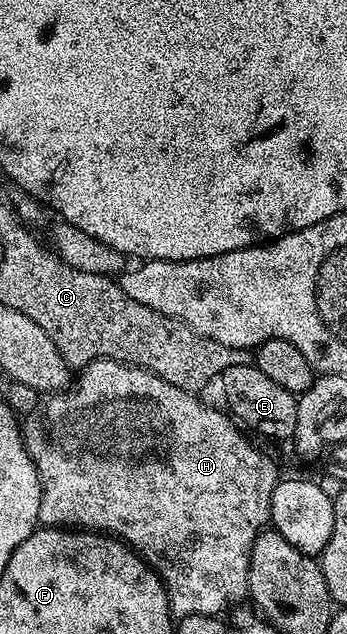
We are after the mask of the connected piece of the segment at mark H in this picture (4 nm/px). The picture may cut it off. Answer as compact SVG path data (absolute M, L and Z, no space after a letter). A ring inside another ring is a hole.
M95 359L78 372L77 378L66 390L62 393L48 394L44 398L47 400L40 405L39 411L33 412L21 423L23 444L27 447L28 457L35 462L41 481L40 524L43 527L97 531L122 539L150 567L158 569L159 578L167 586L171 614L175 617L184 615L219 617L224 614L223 610L226 612L228 608L242 600L239 598L247 595L247 574L253 541L259 532L271 523L273 489L279 484L281 478L281 472L275 468L274 461L257 444L250 443L246 439L248 436L241 430L240 424L226 410L218 411L217 408L202 403L199 398L198 394L181 389L177 385L169 385L169 381L157 377L145 367L124 363L117 359ZM163 559L167 562L167 567L161 566Z

